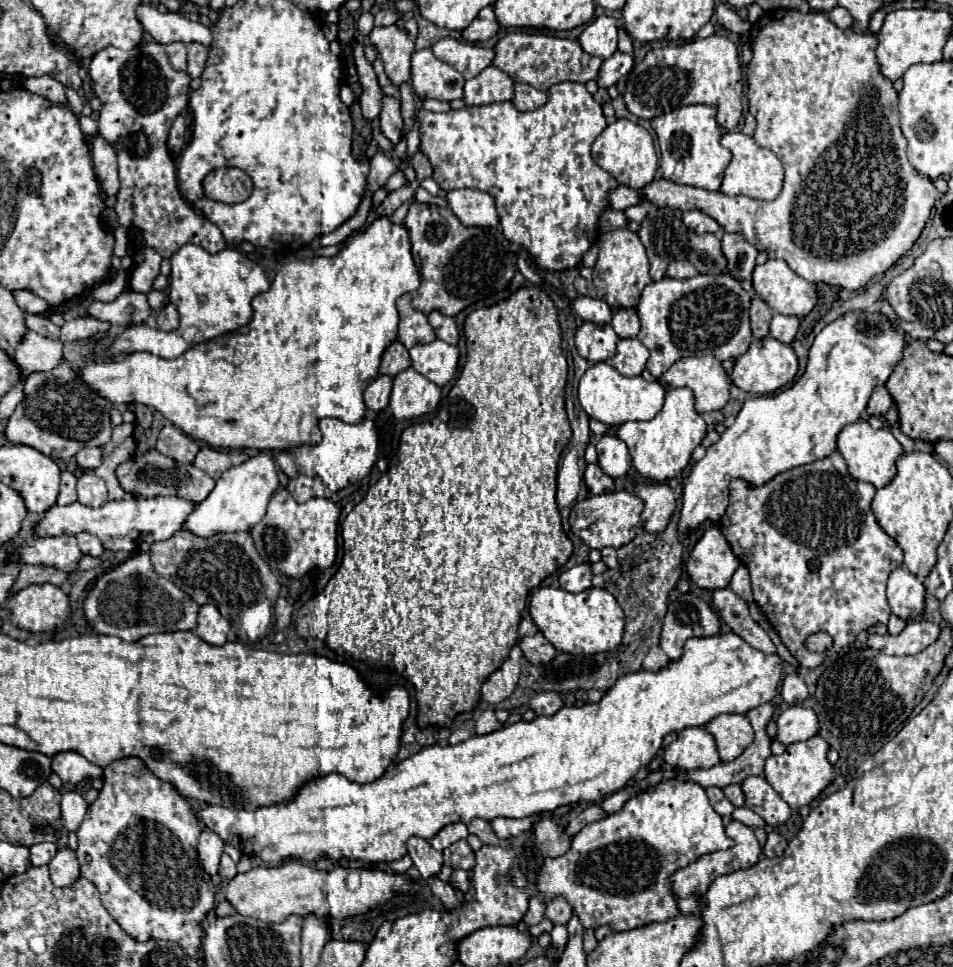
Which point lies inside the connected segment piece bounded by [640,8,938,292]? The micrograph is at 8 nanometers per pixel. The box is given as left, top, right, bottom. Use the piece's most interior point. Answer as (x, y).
(851, 205)

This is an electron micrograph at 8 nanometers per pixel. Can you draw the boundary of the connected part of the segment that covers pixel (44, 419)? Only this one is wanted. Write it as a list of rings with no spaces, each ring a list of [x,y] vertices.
[[[62,360],[54,370],[36,372],[26,378],[24,400],[8,418],[6,438],[14,444],[36,448],[46,456],[68,460],[86,446],[104,446],[110,442],[112,424],[108,412],[110,402],[100,398],[84,382],[80,382],[72,366]]]

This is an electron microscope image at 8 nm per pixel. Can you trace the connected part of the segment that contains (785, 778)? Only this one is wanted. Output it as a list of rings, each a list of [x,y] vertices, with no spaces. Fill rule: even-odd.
[[[814,736],[806,742],[790,744],[790,746],[786,746],[784,754],[770,756],[766,760],[764,778],[792,808],[806,806],[834,780],[834,768],[832,768],[832,764],[828,764],[826,752],[828,752],[828,742],[820,736]]]

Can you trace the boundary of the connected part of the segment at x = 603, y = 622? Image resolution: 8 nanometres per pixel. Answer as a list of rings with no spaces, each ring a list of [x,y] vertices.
[[[538,588],[530,598],[530,616],[548,642],[568,654],[598,654],[614,650],[624,632],[624,612],[608,590],[588,588],[570,594],[562,588]]]

